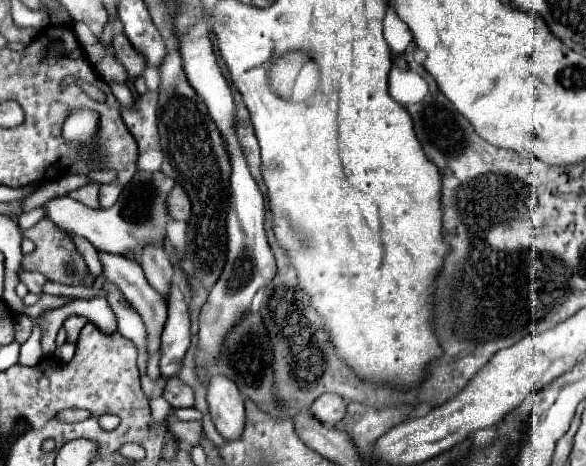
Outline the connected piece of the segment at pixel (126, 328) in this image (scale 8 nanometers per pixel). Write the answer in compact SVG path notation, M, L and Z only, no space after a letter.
M105 283L103 291L105 291L105 299L109 301L109 307L111 307L113 313L115 313L117 331L119 331L123 337L131 339L131 341L137 345L137 349L139 349L139 361L137 361L137 365L139 365L139 371L141 371L141 375L143 375L143 373L145 373L143 367L147 367L147 365L145 365L147 353L143 351L143 349L145 349L145 337L147 337L145 325L143 325L139 313L125 301L125 297L121 295L121 291L119 291L115 285Z

